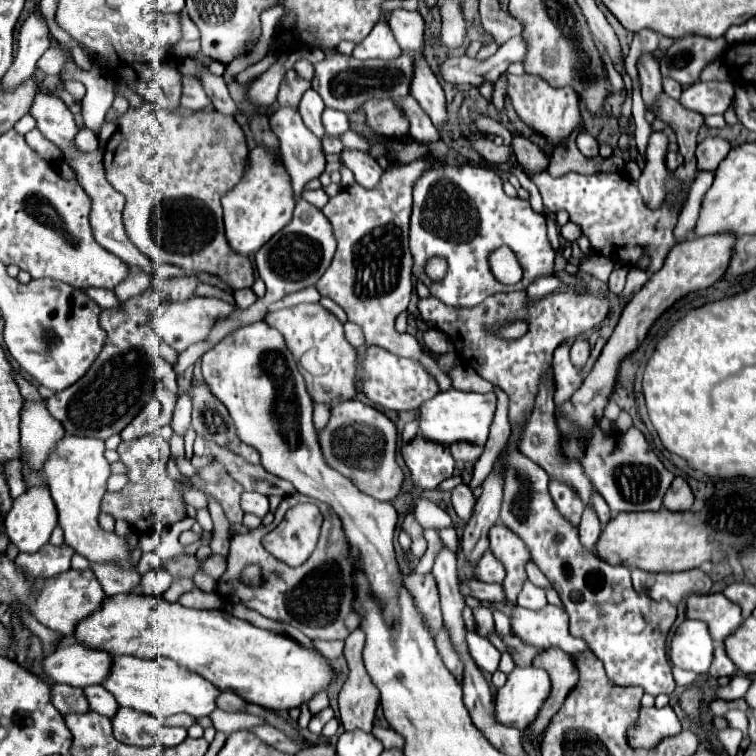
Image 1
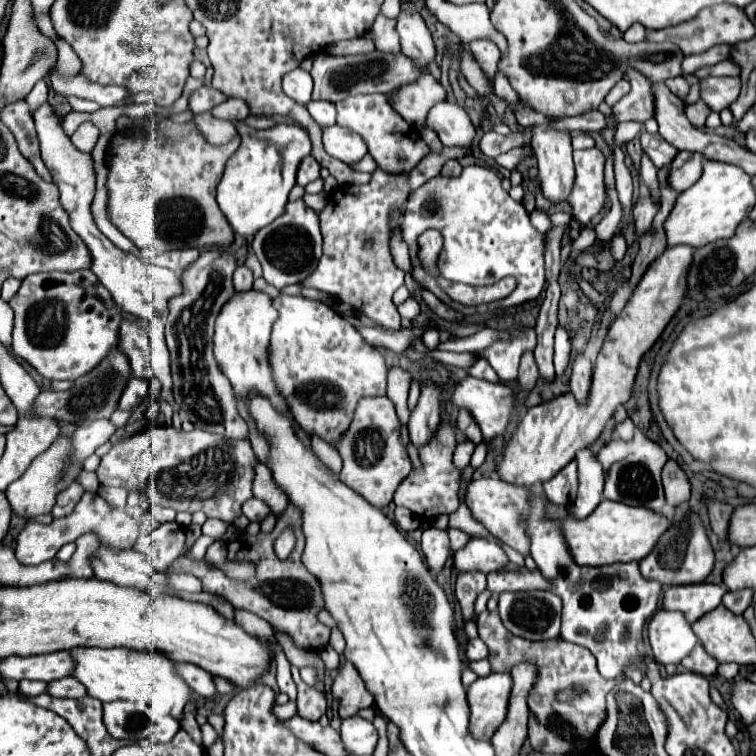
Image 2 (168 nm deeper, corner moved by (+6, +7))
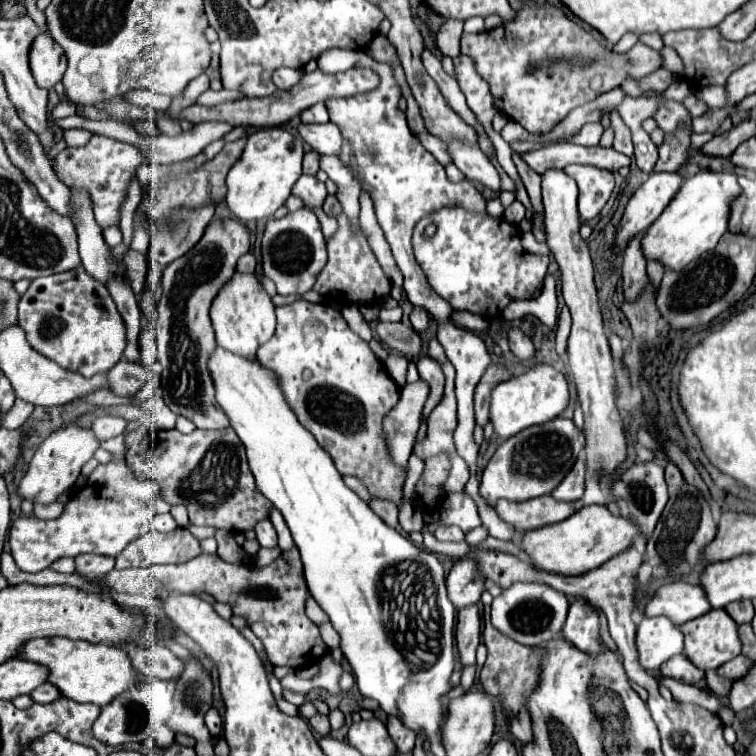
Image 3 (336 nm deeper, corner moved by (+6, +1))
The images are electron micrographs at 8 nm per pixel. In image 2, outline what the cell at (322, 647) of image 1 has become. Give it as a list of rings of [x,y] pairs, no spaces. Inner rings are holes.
[[[330,645],[325,647],[323,654],[325,655],[320,655],[320,657],[322,658],[326,669],[330,671],[337,670],[339,668],[338,665],[340,664],[339,654],[335,652]]]

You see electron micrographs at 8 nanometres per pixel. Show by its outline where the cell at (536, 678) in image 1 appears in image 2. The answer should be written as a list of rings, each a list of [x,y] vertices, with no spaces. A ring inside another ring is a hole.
[[[489,674],[477,678],[467,688],[467,702],[471,710],[469,730],[475,740],[491,740],[507,714],[507,698],[511,692],[509,674]]]

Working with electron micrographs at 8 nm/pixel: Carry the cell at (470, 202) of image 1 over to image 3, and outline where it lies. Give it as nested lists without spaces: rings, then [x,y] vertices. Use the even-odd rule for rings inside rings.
[[[443,206],[439,210],[433,210],[425,214],[413,232],[413,252],[417,258],[417,264],[425,272],[431,288],[451,304],[453,310],[467,310],[477,316],[485,316],[485,320],[495,320],[501,318],[503,310],[515,302],[515,300],[535,300],[541,294],[543,288],[543,278],[547,274],[549,258],[547,256],[537,256],[533,252],[527,252],[521,246],[521,236],[519,230],[513,222],[505,220],[503,216],[493,216],[487,210],[477,214],[469,212],[463,206]],[[435,224],[437,232],[433,238],[425,240],[423,230]]]

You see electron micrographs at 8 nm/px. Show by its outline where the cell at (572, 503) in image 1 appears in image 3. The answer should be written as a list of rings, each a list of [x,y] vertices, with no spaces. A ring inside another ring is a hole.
[[[581,454],[577,458],[577,462],[573,464],[571,472],[563,478],[563,482],[557,486],[557,490],[551,492],[551,496],[555,500],[575,502],[575,500],[581,500],[583,490],[585,490],[585,456]]]

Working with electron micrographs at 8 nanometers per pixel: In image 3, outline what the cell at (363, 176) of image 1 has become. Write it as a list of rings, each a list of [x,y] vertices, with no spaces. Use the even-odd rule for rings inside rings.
[[[333,122],[301,124],[299,134],[303,136],[303,140],[313,150],[317,150],[319,154],[331,154],[331,156],[337,156],[341,152],[341,146],[343,146],[343,140],[345,140],[339,126],[333,124]]]

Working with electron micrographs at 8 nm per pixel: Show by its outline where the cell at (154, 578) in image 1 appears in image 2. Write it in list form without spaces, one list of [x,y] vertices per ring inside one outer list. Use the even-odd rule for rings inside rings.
[[[177,522],[161,524],[151,534],[141,536],[133,544],[133,550],[141,552],[155,570],[163,572],[165,564],[171,564],[177,556],[187,552],[185,528]]]

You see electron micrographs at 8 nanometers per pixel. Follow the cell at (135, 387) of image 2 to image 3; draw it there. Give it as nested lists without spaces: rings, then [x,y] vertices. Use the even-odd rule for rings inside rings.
[[[121,360],[121,362],[117,362],[117,366],[113,366],[113,370],[109,370],[107,378],[111,384],[111,392],[115,396],[131,398],[145,386],[147,370],[143,364],[133,364],[133,362]]]

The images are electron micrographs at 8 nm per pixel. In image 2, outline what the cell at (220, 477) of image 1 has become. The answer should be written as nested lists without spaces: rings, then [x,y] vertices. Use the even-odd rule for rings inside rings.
[[[149,426],[147,430],[133,434],[119,444],[115,444],[109,454],[101,458],[99,468],[95,470],[99,482],[103,486],[123,486],[127,490],[139,488],[145,492],[153,504],[169,506],[177,512],[205,512],[207,518],[219,518],[223,522],[233,524],[233,520],[241,514],[241,506],[253,498],[251,484],[255,476],[255,466],[257,466],[257,456],[249,444],[249,440],[225,440],[223,436],[205,432],[195,428],[193,432],[183,432],[173,426]]]

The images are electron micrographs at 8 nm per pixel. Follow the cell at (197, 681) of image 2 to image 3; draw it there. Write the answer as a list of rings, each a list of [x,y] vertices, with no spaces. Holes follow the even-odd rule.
[[[121,646],[123,650],[129,652],[133,666],[143,674],[143,676],[157,676],[161,680],[177,680],[185,666],[183,662],[163,646],[151,646],[141,650],[139,646]]]

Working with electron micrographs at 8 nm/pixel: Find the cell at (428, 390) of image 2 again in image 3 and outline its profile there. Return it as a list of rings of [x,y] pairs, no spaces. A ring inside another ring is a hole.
[[[421,356],[417,360],[417,368],[419,368],[421,380],[429,384],[429,398],[427,398],[425,408],[423,408],[423,418],[427,420],[443,396],[445,376],[441,374],[441,366],[437,366],[437,362],[433,362],[433,358],[429,358],[429,356]]]

